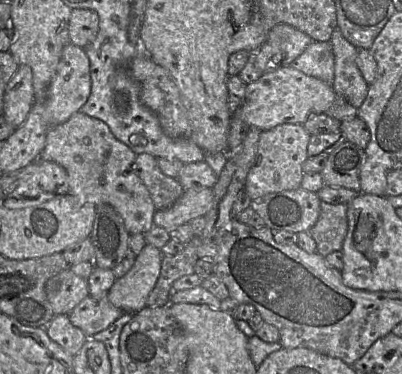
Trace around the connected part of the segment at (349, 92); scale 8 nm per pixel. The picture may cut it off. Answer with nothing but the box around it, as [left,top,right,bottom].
[330,27,369,109]

